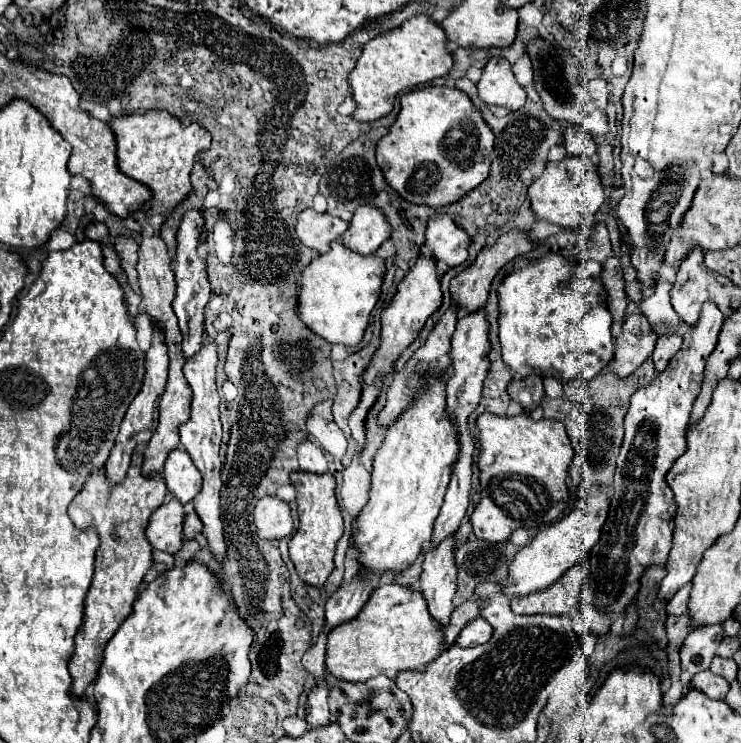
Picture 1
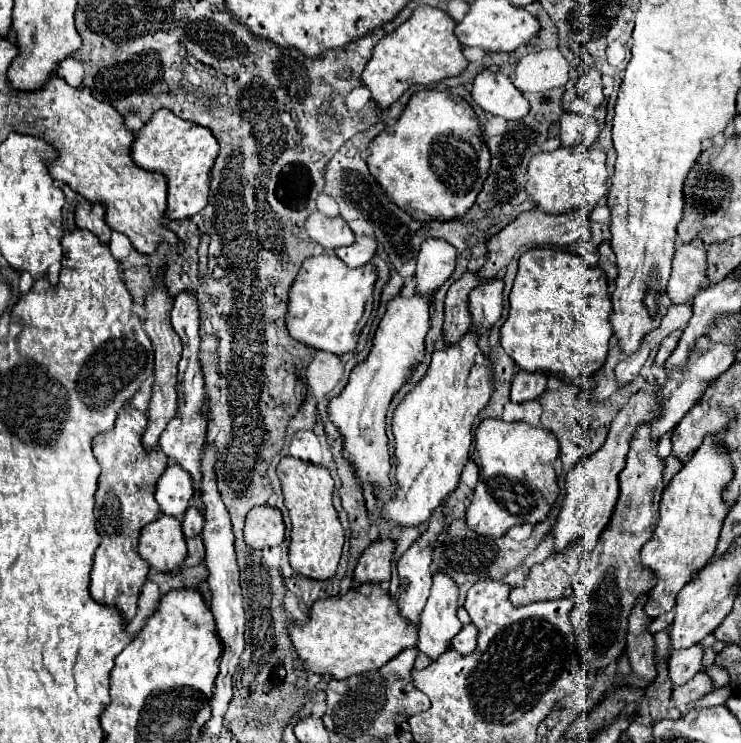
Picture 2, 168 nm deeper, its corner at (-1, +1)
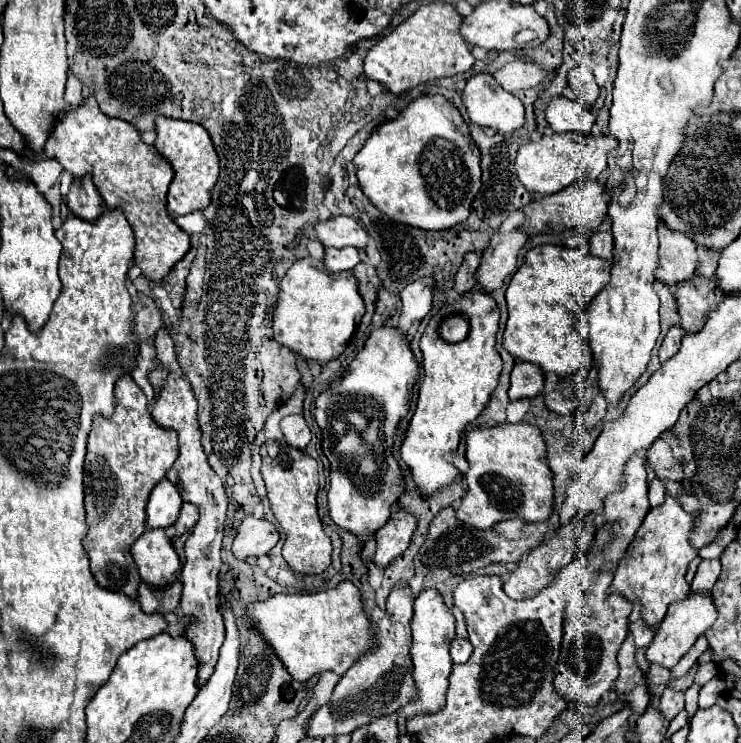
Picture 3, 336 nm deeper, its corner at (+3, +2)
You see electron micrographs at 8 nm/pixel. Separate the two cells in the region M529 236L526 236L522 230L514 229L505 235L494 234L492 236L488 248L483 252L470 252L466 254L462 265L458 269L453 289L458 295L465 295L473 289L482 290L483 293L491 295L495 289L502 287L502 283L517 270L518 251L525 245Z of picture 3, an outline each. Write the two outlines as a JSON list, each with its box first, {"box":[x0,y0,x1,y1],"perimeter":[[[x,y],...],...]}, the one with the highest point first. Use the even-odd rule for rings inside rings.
[{"box":[474,228,529,295],"perimeter":[[[516,228],[505,235],[494,234],[488,248],[481,252],[481,262],[474,274],[477,289],[491,295],[502,287],[504,280],[516,272],[518,251],[529,238]]]},{"box":[453,252,481,295],"perimeter":[[[470,252],[466,254],[454,279],[453,289],[458,295],[465,295],[473,289],[477,289],[474,274],[476,274],[480,262],[481,252]]]}]

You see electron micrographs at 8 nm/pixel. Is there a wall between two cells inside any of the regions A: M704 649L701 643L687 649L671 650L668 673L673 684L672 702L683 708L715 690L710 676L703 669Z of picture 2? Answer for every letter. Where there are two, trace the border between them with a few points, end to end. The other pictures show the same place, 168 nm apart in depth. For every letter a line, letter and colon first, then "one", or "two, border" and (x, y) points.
A: two, border (703, 670), (681, 685), (673, 687)

